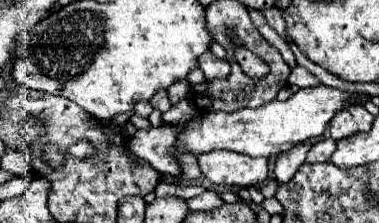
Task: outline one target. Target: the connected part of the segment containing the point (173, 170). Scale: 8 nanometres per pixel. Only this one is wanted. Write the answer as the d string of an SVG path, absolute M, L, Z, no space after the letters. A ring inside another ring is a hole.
M171 124L149 130L137 130L135 136L127 142L127 148L139 158L147 160L157 172L179 178L181 168L179 164L175 164L175 160L171 160L171 152L167 152L167 148L175 144L175 136L177 136L177 126Z

